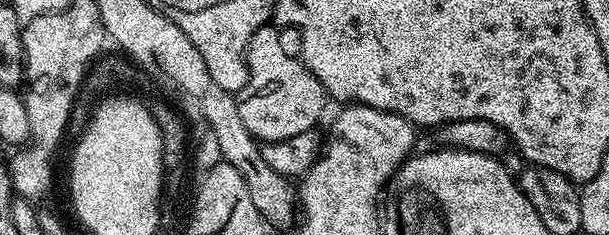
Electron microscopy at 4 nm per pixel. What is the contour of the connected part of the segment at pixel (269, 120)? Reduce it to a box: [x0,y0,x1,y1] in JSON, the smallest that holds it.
[236,24,327,143]

